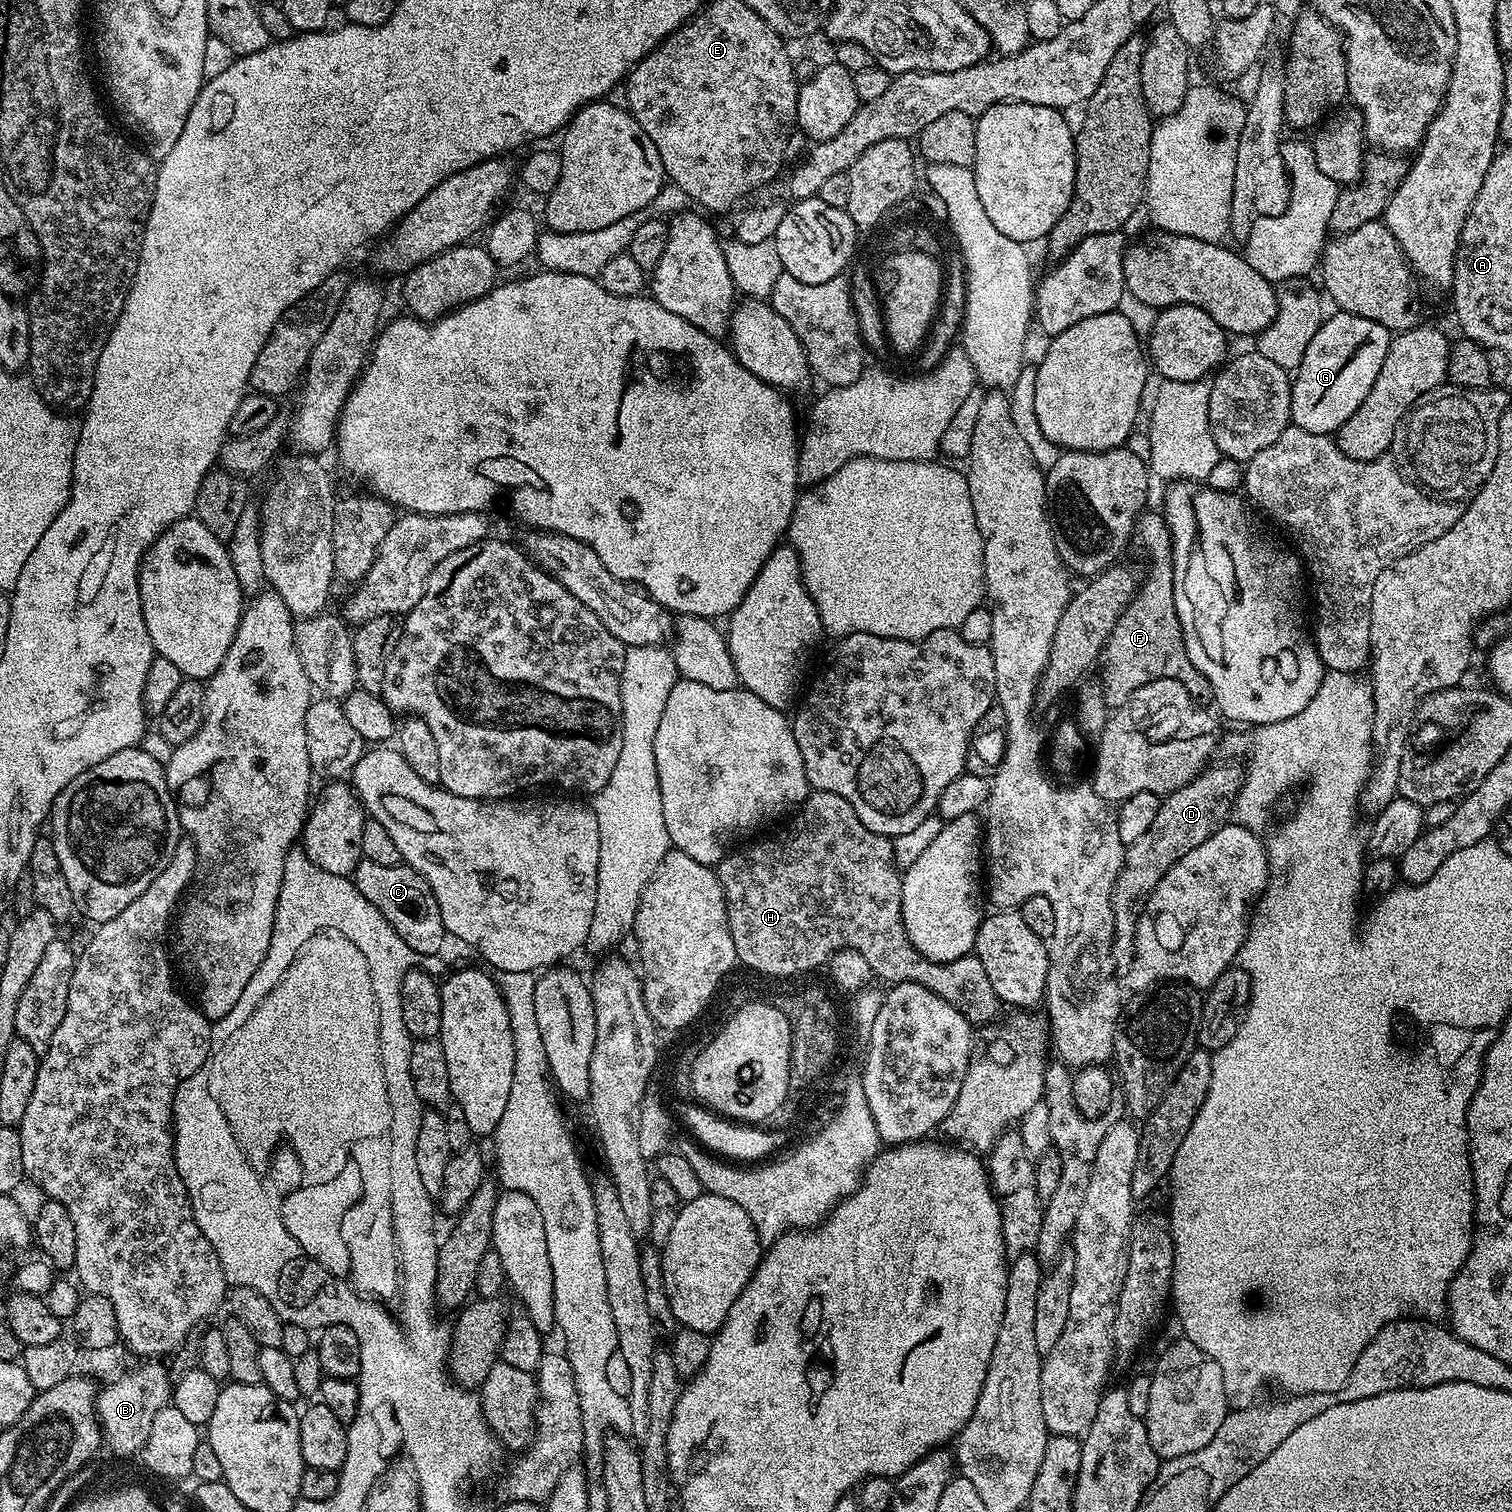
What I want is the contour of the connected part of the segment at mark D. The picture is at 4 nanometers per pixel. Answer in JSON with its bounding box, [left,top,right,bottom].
[1110,764,1244,961]

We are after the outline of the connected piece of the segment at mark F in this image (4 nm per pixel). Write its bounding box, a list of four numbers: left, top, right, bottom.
[1098,510,1211,706]

